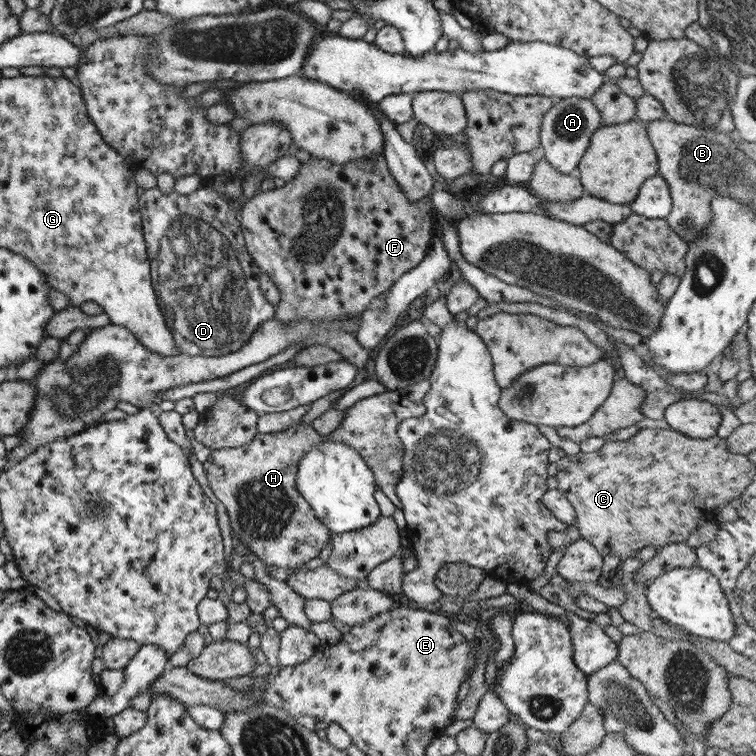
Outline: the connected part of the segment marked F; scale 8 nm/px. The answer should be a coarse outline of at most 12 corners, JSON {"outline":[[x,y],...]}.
{"outline":[[388,161],[300,163],[242,203],[274,320],[354,316],[438,216]]}

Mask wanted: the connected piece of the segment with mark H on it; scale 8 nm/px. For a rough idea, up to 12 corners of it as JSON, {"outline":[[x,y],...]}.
{"outline":[[312,424],[213,450],[203,467],[234,536],[305,599],[360,579],[302,568],[330,542],[297,489]]}

